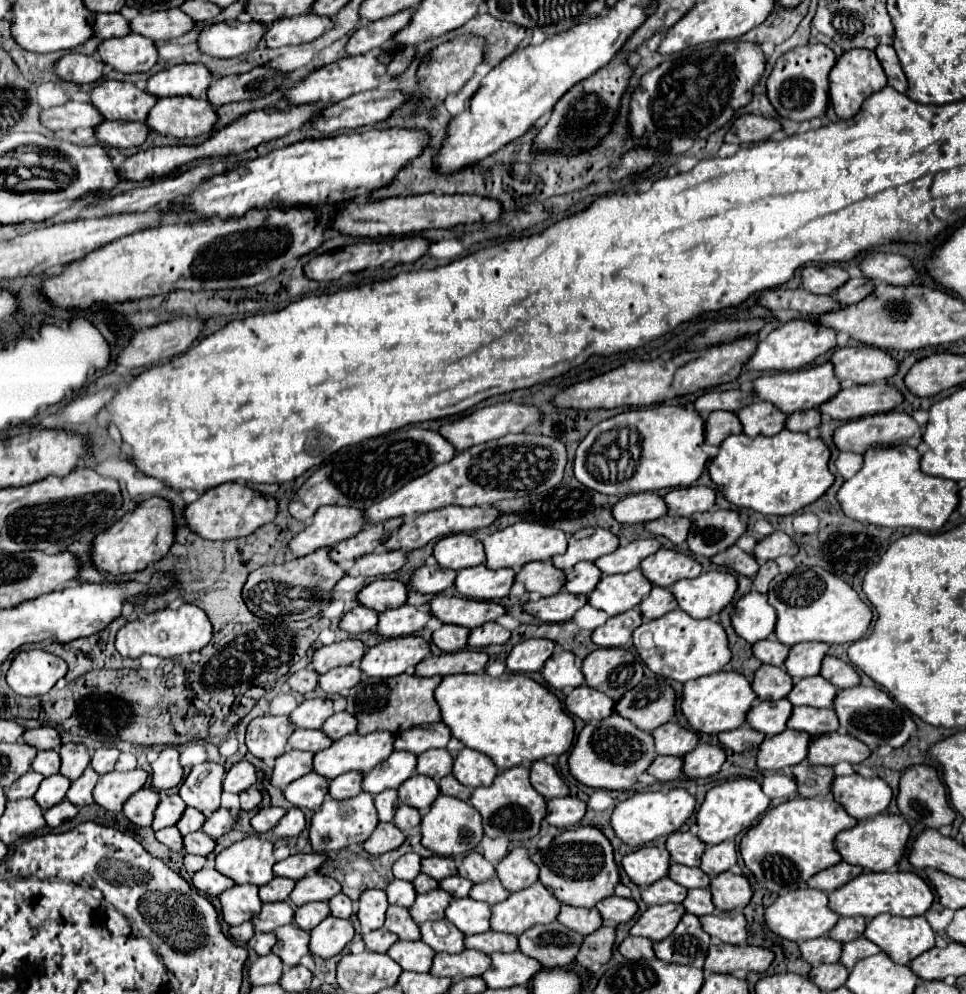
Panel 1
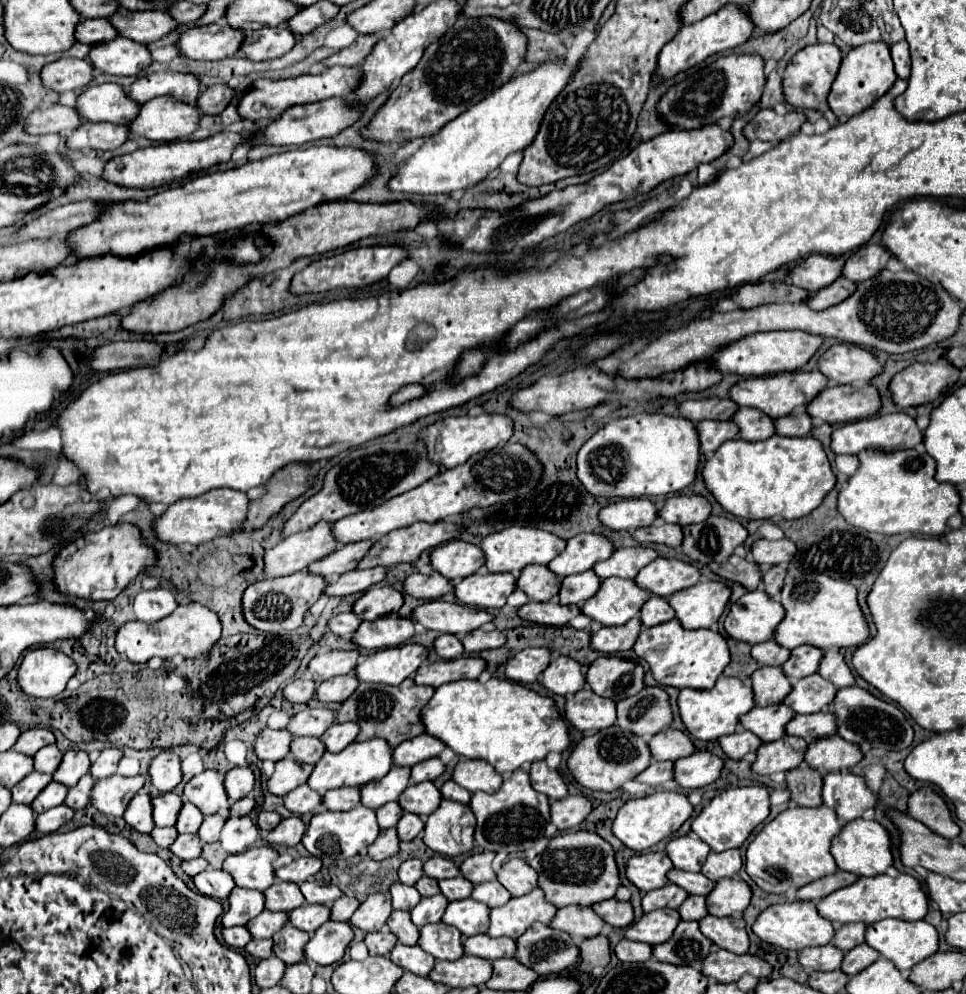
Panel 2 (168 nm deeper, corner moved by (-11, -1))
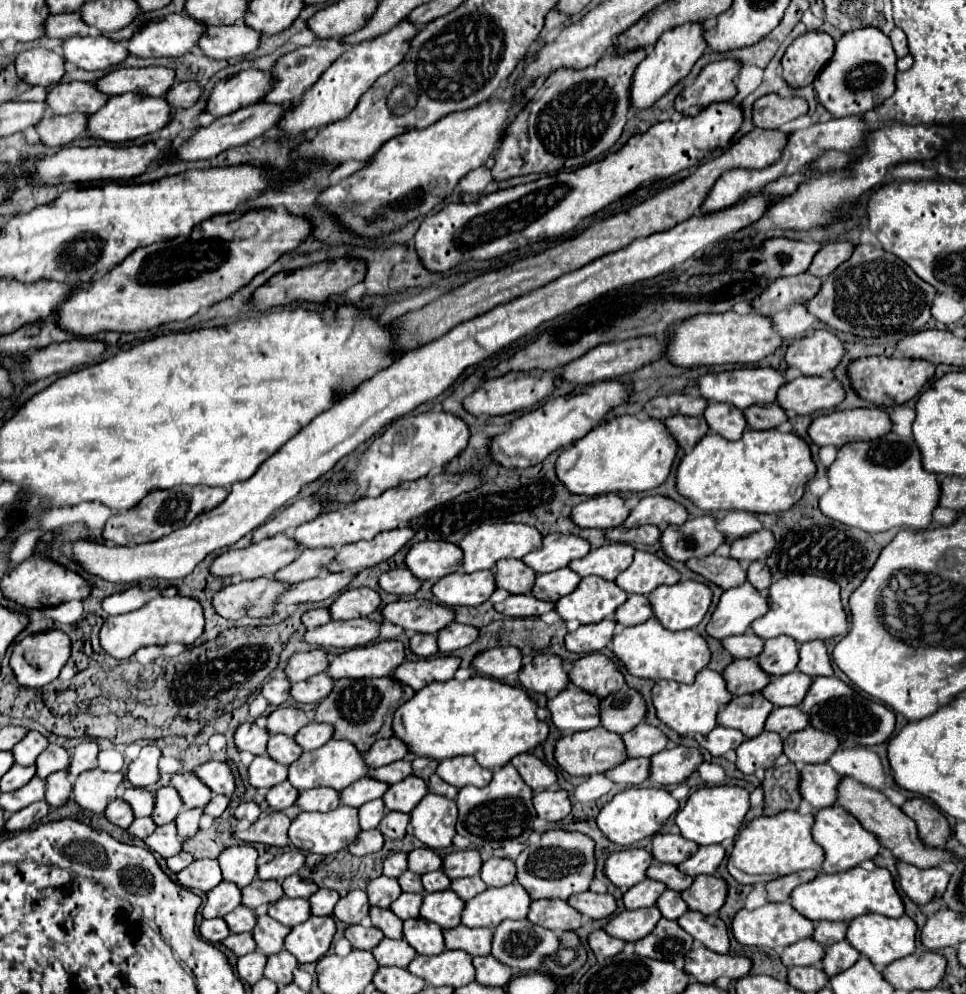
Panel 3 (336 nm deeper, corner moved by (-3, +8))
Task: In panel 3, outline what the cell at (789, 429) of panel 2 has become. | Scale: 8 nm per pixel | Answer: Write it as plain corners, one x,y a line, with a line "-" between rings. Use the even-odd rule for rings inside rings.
760,404
760,406
750,406
748,410
744,410
746,422
752,430
768,430
768,428
776,428
780,422
788,420
786,412
776,404

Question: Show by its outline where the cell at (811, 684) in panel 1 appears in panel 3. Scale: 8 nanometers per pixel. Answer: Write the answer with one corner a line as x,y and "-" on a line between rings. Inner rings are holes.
790,672
780,678
772,678
760,694
768,698
774,706
800,706
802,698
806,696
808,688
812,684
812,678
802,672

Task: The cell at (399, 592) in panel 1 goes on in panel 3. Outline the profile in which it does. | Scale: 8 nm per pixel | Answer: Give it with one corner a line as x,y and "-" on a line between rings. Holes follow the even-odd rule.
358,588
338,594
336,600
330,604
328,612
332,620
354,620
372,614
378,606
380,606
378,592
370,588

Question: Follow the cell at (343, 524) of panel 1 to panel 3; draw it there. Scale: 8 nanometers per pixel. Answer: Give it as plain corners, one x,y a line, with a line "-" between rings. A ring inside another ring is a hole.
278,534
242,550
228,550
212,560
210,574
214,578
228,576
234,580
274,576
298,556
298,544
292,540
294,538
288,538
286,534

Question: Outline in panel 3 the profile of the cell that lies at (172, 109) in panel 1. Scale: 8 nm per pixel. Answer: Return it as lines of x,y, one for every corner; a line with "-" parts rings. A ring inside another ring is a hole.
120,94
116,98
108,98
108,102
96,114
88,114
86,136
110,144
122,144
122,142
136,140
144,134
158,132
168,124
168,120
170,120
170,106
164,98
152,98
142,94

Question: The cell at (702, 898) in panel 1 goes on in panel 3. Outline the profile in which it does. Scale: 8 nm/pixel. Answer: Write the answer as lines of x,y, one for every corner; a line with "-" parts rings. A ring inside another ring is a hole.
666,890
658,900
656,900
656,908
660,910
660,914
668,920
678,920
686,910
686,902
682,900
682,896
678,892
672,892
672,890

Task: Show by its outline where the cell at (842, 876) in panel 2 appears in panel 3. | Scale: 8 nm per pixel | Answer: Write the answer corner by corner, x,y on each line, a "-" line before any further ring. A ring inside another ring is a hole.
804,870
804,872
796,872
796,874
788,874
788,876
770,880
770,882
766,884
768,902
788,902
790,892
792,892
798,884
804,884
804,882
812,880
814,876
816,876
816,872
812,872
812,870
806,872
806,870

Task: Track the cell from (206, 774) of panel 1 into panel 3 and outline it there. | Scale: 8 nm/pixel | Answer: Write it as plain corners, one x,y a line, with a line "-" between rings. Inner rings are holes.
176,774
170,784
180,794
184,808
204,808
212,798
212,792
194,774

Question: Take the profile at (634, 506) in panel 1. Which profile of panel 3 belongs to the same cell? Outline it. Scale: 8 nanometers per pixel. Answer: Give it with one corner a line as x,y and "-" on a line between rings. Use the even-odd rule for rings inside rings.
602,494
602,496
594,496
586,502
580,502
572,510
570,520
582,528
608,530
608,528
620,526
628,518
628,514
630,512
624,506
624,500
620,496

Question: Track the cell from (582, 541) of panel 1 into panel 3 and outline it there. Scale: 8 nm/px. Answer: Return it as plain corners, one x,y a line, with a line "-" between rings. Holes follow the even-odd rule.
548,534
542,540
542,548
526,554
522,560
530,566
536,574
554,572
558,568
568,566
574,558
584,558
590,552
590,544
584,538
564,536
564,534

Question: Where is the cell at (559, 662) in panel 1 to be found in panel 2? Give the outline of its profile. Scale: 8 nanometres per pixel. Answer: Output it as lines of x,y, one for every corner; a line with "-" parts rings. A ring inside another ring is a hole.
556,657
548,665
542,677
542,685
556,695
572,695
584,689
586,677
582,673
582,665
572,657

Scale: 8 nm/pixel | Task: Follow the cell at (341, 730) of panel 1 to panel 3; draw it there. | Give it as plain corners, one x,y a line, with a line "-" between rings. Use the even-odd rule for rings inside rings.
310,722
294,736
294,740
298,742
298,746
302,746
304,752
324,746
330,738
332,738
332,726
316,724
316,722

